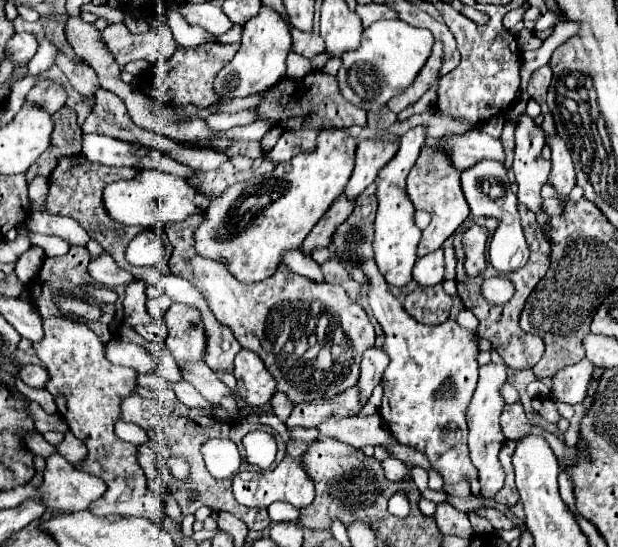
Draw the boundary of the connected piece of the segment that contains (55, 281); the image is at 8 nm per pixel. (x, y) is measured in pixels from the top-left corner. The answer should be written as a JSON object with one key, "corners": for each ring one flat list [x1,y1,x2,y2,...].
{"corners":[[71,246,65,256,45,260,35,284,29,284,33,292,33,304,43,318,57,314,57,304,51,302,57,294,75,294,83,284,95,284,87,272,87,264,89,252,81,246]]}

